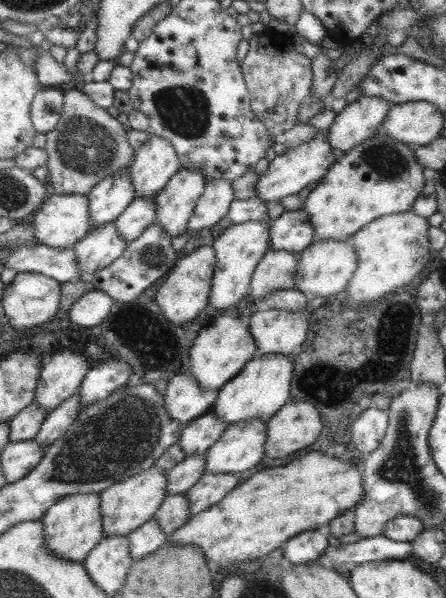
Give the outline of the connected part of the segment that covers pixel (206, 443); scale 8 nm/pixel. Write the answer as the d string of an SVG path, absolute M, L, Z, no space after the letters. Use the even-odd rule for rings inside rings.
M210 409L205 416L184 426L180 443L189 456L204 456L219 441L227 426L228 423L221 420L215 411Z

